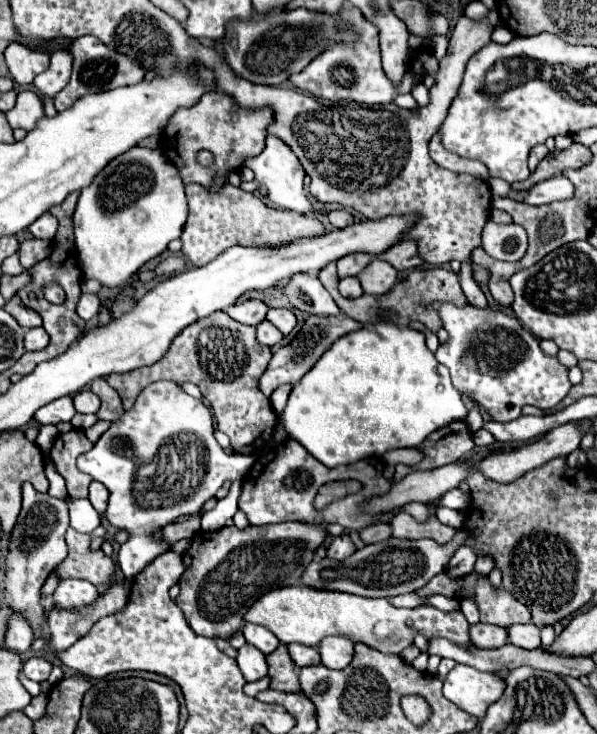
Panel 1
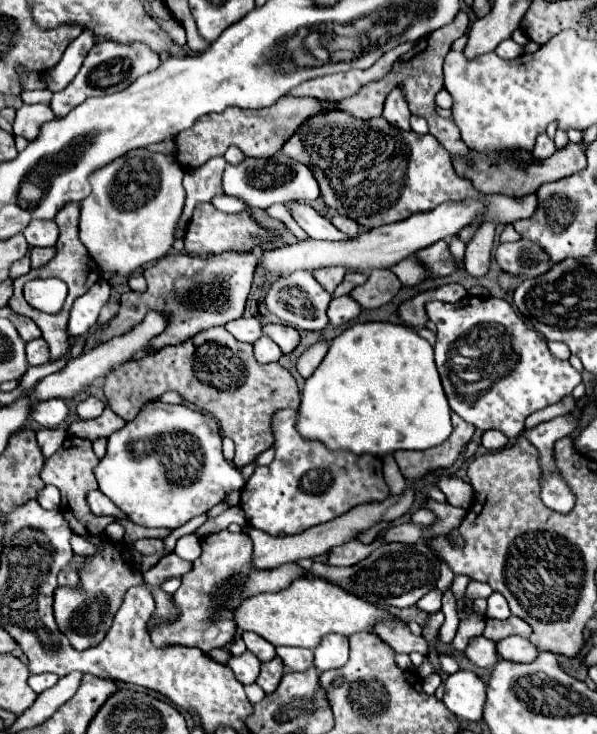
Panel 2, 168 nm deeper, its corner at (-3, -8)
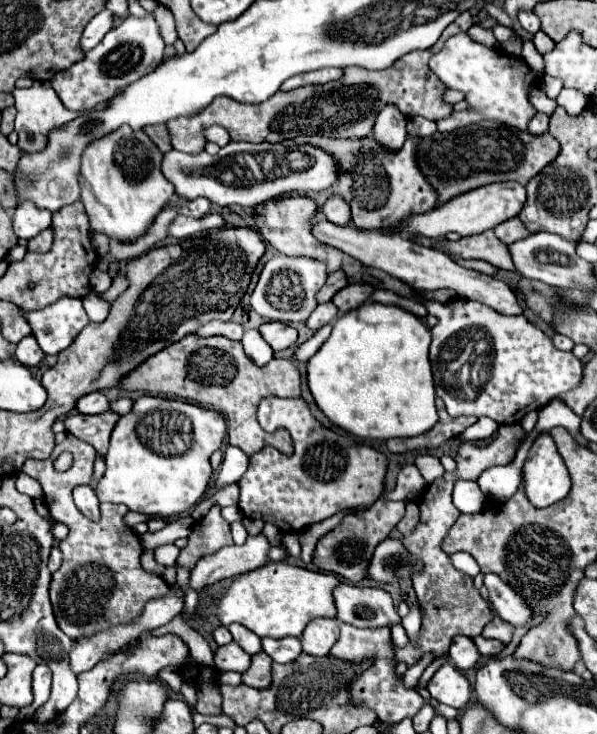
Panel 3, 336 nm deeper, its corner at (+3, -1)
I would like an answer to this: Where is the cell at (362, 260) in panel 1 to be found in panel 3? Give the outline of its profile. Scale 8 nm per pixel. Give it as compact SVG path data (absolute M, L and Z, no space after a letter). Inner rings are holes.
M339 269L339 271L335 271L335 273L331 273L329 277L327 277L327 283L319 289L319 293L315 295L315 299L317 299L317 303L327 303L327 301L331 301L331 297L339 291L339 289L343 289L347 285L347 277L345 277L345 273Z

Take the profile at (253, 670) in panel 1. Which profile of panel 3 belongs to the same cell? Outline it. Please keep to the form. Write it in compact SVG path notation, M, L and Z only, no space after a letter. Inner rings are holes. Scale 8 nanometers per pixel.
M231 641L215 651L215 665L219 671L243 673L251 665L251 657L235 641Z

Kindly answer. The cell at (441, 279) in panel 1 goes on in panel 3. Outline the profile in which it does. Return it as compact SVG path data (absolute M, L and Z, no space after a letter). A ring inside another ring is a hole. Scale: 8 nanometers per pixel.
M283 195L283 197L275 197L271 201L265 201L263 205L255 205L253 207L253 215L255 215L255 227L259 231L259 235L273 245L279 253L285 255L305 255L305 257L313 257L319 259L323 263L327 263L327 271L337 271L343 263L343 253L335 247L329 247L325 243L319 243L313 233L313 219L317 215L317 203L311 197L301 197L301 195Z

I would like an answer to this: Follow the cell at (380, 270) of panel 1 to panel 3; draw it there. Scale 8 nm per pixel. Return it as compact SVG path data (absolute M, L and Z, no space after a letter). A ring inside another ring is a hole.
M353 283L353 285L347 285L341 291L337 291L331 301L339 309L339 313L343 315L343 313L347 313L347 311L363 305L369 299L371 291L373 291L373 287L369 287L369 285L355 285Z

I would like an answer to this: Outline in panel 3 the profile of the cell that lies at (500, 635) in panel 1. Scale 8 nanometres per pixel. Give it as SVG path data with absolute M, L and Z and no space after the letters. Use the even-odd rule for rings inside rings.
M457 635L457 637L453 637L453 641L451 641L449 657L451 657L451 661L453 661L453 665L455 665L457 669L465 671L465 669L475 667L477 659L479 659L481 655L479 655L479 651L475 649L475 643L473 643L469 637Z

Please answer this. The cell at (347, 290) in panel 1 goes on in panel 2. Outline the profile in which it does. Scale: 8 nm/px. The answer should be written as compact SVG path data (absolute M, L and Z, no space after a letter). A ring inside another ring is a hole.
M345 294L345 296L331 300L327 316L333 326L341 326L341 324L347 324L349 320L357 318L359 312L361 312L361 306L357 306L357 300L353 300L349 294Z

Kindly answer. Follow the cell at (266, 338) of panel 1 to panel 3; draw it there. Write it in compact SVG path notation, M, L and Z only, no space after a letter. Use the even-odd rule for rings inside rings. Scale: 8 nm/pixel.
M255 329L245 331L241 343L243 343L243 347L245 347L247 357L249 357L257 367L263 367L263 365L267 365L267 363L273 359L273 349L265 343L265 339L261 337L259 331L255 331Z

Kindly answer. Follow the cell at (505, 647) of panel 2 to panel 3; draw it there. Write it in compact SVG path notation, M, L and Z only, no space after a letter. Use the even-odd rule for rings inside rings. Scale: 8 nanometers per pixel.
M483 635L473 637L473 643L475 643L475 647L479 649L481 655L495 655L495 653L499 653L499 651L503 649L503 645L501 645L499 641L495 641L495 639L485 639Z

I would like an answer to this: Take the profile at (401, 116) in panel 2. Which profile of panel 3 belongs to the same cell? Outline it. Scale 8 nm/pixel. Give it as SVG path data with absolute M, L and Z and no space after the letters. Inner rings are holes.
M393 105L385 107L377 115L377 121L373 127L375 141L379 141L379 145L383 145L391 153L399 151L407 139L405 125L407 125L407 119Z

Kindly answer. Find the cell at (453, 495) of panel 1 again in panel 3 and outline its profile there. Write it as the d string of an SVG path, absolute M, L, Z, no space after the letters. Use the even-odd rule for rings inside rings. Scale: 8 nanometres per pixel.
M405 465L401 471L399 471L399 477L397 477L397 487L395 491L389 491L385 493L385 499L405 499L409 491L419 491L423 493L423 489L427 487L425 479L421 477L419 469L415 465Z

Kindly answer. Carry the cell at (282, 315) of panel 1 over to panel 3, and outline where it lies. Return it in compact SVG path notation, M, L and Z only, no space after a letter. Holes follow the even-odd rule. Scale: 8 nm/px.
M271 321L271 323L263 323L259 327L261 337L271 345L273 351L281 351L291 347L297 341L297 331L285 323L279 321Z

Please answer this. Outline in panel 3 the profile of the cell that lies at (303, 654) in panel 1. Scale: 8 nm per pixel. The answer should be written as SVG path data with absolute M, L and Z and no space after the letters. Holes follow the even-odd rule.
M263 637L261 639L263 651L275 661L275 663L289 663L295 661L301 653L301 643L297 637L283 637L283 639L271 639Z

